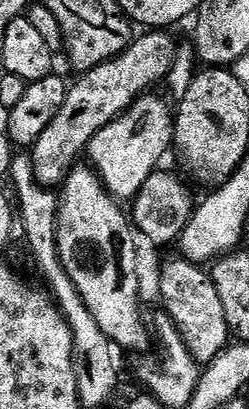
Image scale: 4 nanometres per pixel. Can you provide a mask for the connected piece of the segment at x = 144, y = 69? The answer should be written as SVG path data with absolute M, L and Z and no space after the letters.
M148 30L143 34L145 36L137 35L125 52L83 73L80 81L69 87L62 110L54 114L54 122L42 130L42 138L38 138L30 150L36 179L42 187L59 189L69 172L77 167L79 160L76 159L82 156L94 134L98 134L98 130L106 127L111 120L118 119L142 94L151 93L159 80L160 83L167 81L168 71L176 57L178 40L168 30Z

